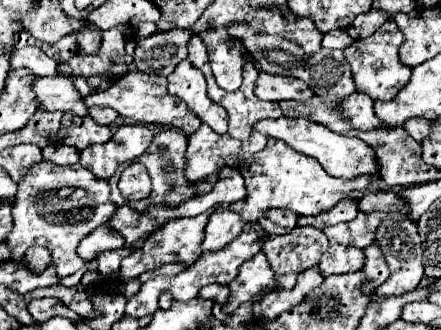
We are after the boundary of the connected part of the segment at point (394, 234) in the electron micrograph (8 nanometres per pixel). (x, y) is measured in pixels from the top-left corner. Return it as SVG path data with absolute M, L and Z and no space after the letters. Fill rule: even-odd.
M385 219L377 229L375 229L375 241L389 265L389 279L375 291L373 299L379 297L389 297L389 295L401 295L405 291L411 291L419 285L419 281L423 279L423 245L421 245L421 237L417 231L417 223L409 221L409 219Z

